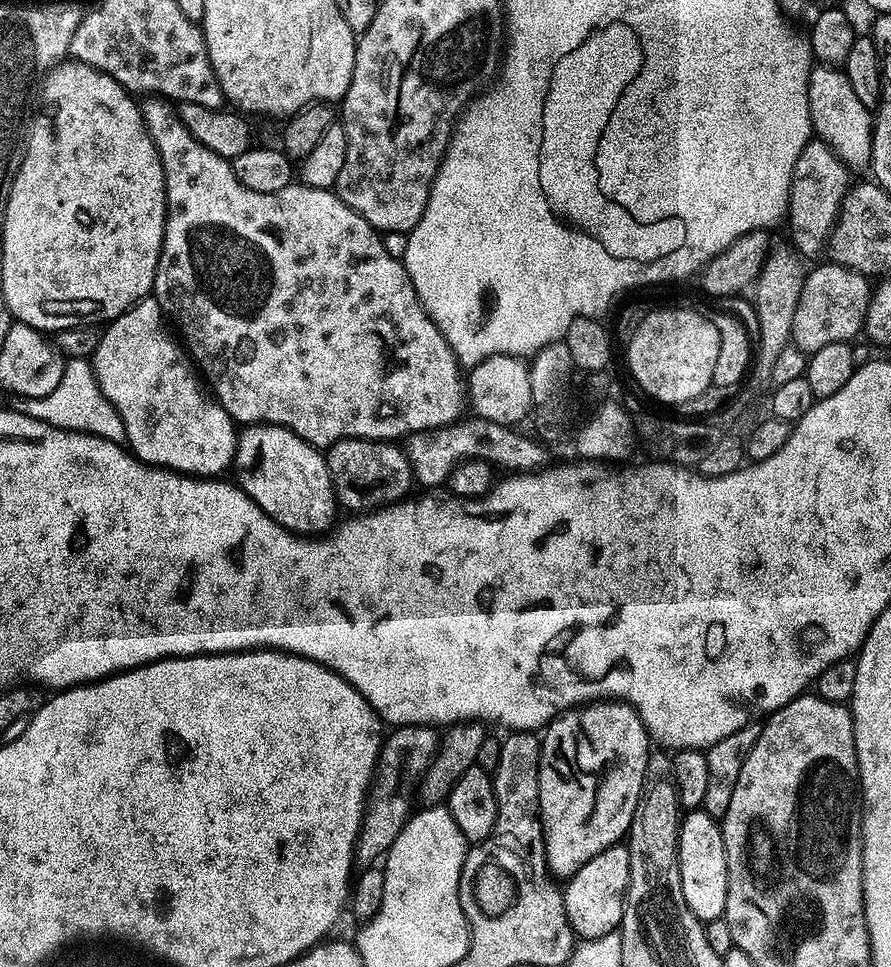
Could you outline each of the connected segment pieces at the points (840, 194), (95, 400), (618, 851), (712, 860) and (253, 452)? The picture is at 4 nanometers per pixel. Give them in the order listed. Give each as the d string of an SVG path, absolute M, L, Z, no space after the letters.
M819 138L809 140L802 154L798 154L798 162L794 162L794 174L788 195L786 225L788 224L788 232L792 235L791 247L801 257L816 256L819 252L821 255L825 251L828 233L836 222L840 204L850 187L848 175L850 175L849 167Z
M69 359L62 370L62 382L58 382L58 386L54 386L54 390L50 390L50 394L46 394L42 398L21 399L18 408L28 416L38 418L47 424L75 432L89 432L115 444L124 444L128 439L126 426L122 422L118 410L102 394L88 360Z
M623 843L610 845L600 854L595 854L584 866L582 866L573 876L570 876L563 885L564 905L566 915L572 927L573 933L581 941L602 938L611 932L617 931L624 917L624 895L628 893L628 879L630 878L630 854Z
M692 810L680 822L680 873L686 906L702 922L721 919L728 893L728 863L721 825L703 810Z
M250 424L239 429L234 461L235 483L274 522L297 534L324 534L337 519L338 501L325 453L277 424Z

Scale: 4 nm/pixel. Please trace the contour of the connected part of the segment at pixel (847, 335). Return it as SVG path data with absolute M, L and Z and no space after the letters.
M823 263L805 275L802 294L798 294L798 310L794 310L791 343L805 354L822 350L822 346L830 346L834 342L855 341L855 336L861 335L864 320L868 317L868 302L872 299L873 289L870 287L869 277L841 264Z

